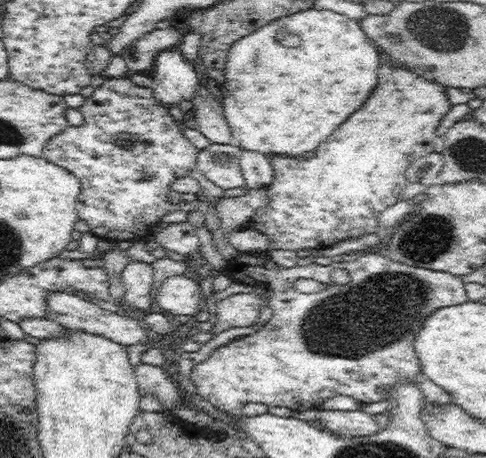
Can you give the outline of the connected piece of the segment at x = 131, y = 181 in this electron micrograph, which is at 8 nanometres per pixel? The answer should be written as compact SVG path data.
M107 77L104 82L98 86L92 96L87 97L84 103L78 109L82 116L84 116L84 124L80 127L72 127L69 125L62 132L58 132L56 136L51 137L48 141L47 146L42 150L42 156L46 160L51 161L53 164L59 165L60 167L67 169L68 172L74 174L78 180L80 180L80 193L77 199L77 212L79 219L83 219L89 225L89 231L96 234L100 239L111 240L111 241L124 241L124 240L138 240L144 239L149 234L151 234L152 229L155 224L164 217L168 215L171 211L201 211L205 217L205 225L207 229L212 231L213 241L216 244L219 253L222 254L227 259L232 259L234 256L238 255L237 249L224 238L224 232L221 228L221 221L217 214L217 208L214 208L209 203L198 203L198 201L193 202L178 202L174 204L168 200L168 192L170 190L170 185L174 183L175 179L186 177L191 171L196 170L196 157L200 150L196 148L189 140L184 137L183 132L178 128L177 121L175 121L169 113L169 109L164 106L164 104L158 102L154 98L154 90L152 87L140 87L137 86L132 80L127 77L124 78L110 78Z

